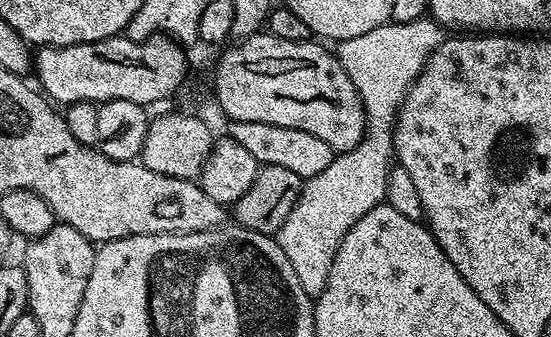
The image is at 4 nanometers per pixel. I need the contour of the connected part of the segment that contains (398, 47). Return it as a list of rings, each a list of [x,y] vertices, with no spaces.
[[[425,17],[405,23],[389,21],[378,29],[370,29],[370,33],[341,39],[335,44],[334,54],[342,69],[346,69],[346,77],[354,81],[354,89],[358,89],[368,124],[357,147],[339,152],[322,173],[304,180],[302,193],[294,209],[290,209],[286,225],[282,225],[274,236],[285,261],[296,274],[297,285],[309,297],[320,295],[322,289],[326,289],[330,265],[334,265],[338,245],[342,245],[346,233],[350,233],[370,209],[385,202],[388,174],[394,165],[392,132],[396,130],[396,113],[426,61],[445,38],[445,28],[435,19]]]

